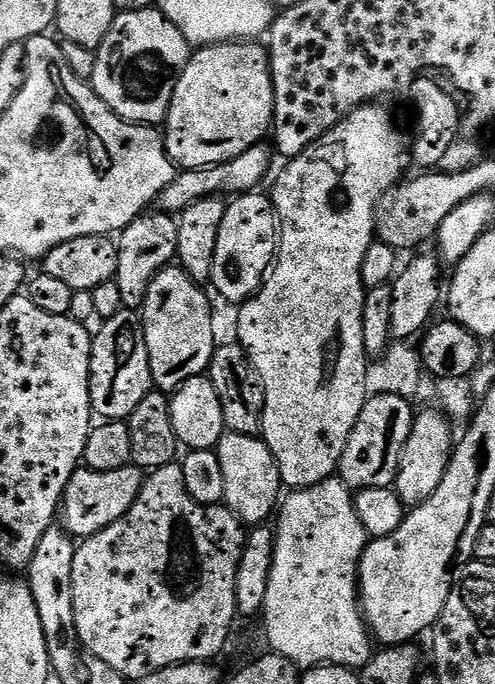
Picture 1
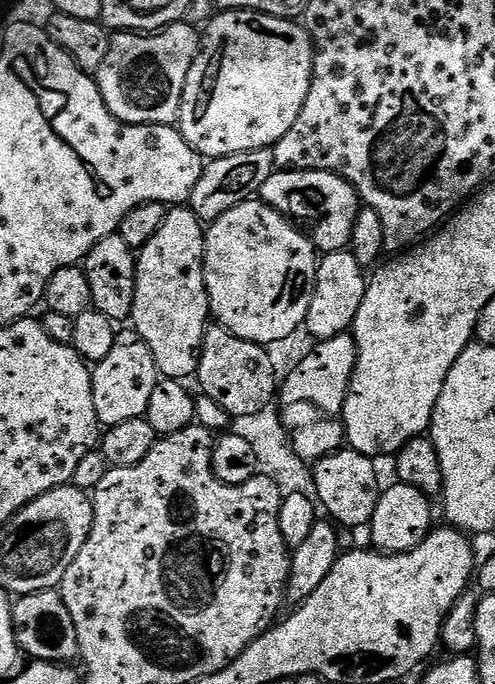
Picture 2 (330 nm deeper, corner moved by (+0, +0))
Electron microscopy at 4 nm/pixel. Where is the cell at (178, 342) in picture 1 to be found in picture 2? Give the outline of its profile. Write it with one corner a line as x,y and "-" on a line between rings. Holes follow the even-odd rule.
172,206
169,207
166,222
162,222
158,234
154,234
154,238
150,238
150,242
139,249
136,257
136,285
130,324
146,342
146,346
150,346
156,371
165,380
187,381
195,377
196,368
200,365
200,347
204,344
204,333
210,324
210,305
204,281
205,235
205,225
192,213
191,208

